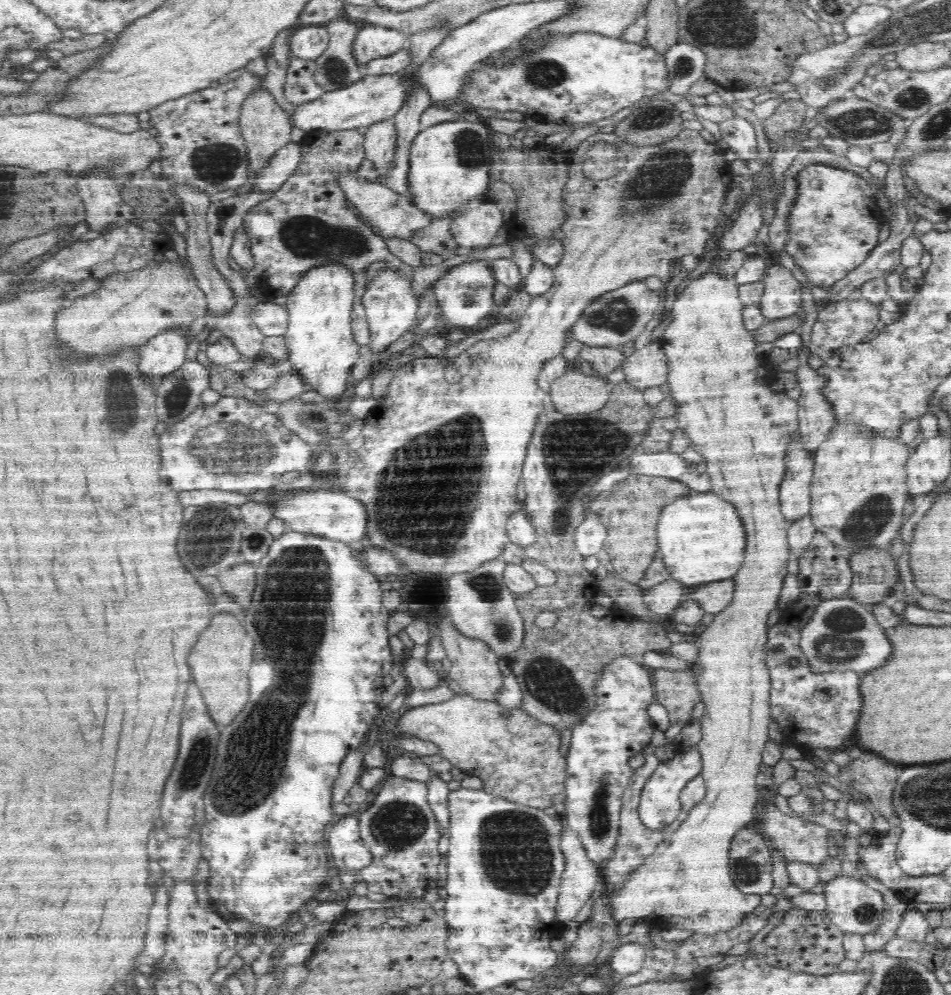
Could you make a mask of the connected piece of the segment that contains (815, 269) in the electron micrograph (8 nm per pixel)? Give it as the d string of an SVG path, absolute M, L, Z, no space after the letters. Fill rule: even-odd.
M822 163L818 164L810 164L810 166L806 166L804 170L800 170L799 175L797 176L797 197L795 198L795 203L793 204L789 217L787 220L788 223L788 234L785 244L785 250L792 256L796 266L800 266L802 268L803 273L808 278L808 282L814 286L821 286L822 288L827 289L831 287L836 282L840 281L841 278L844 278L849 272L857 269L858 266L862 264L866 260L868 253L875 247L878 246L878 233L879 233L879 225L882 221L880 210L878 205L876 205L876 198L874 191L870 189L870 185L865 182L865 180L856 175L856 173L852 171L848 171L846 169L839 169L833 166L824 165ZM814 182L820 182L819 187L813 188Z

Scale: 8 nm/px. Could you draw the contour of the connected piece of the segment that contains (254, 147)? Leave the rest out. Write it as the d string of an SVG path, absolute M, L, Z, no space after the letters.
M264 87L264 89L254 90L242 102L239 127L246 142L247 157L249 160L248 170L250 173L249 179L237 190L237 195L243 195L249 193L254 188L254 180L256 180L258 170L266 168L268 160L274 156L275 152L291 142L290 132L292 132L293 123L288 113L274 101L274 97Z

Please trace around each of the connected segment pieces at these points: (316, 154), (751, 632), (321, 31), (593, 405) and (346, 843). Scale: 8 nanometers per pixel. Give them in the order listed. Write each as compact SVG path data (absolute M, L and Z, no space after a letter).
M356 129L320 130L308 133L300 143L302 149L300 166L273 193L272 198L259 202L248 211L248 214L245 214L243 229L250 241L255 264L253 274L255 284L260 291L272 292L275 297L287 295L297 285L296 279L302 273L336 261L340 265L350 268L352 276L354 276L354 274L362 272L364 268L368 268L373 262L385 260L384 268L394 269L412 281L412 266L404 264L402 260L394 256L387 247L385 237L374 233L348 209L348 205L346 205L348 198L338 186L337 176L356 173L362 160L366 158L366 151L363 147L364 138L365 136Z
M701 274L697 275L696 279L692 280L680 294L676 296L675 301L673 302L674 308L672 308L672 320L668 323L668 328L664 332L664 337L661 339L660 344L662 350L666 352L666 362L668 362L669 374L667 383L672 390L670 390L671 399L675 401L678 411L675 414L678 422L678 428L681 428L687 437L690 438L691 444L696 446L698 452L702 454L702 457L706 458L706 468L708 476L710 476L710 481L712 482L712 492L720 494L724 500L728 500L730 504L736 506L738 510L738 516L742 518L744 522L744 528L746 528L746 558L744 558L744 564L742 568L738 570L738 574L734 576L734 596L730 606L727 606L722 612L719 612L715 617L711 617L706 622L706 630L699 636L696 641L698 645L698 660L693 664L698 664L701 666L701 675L696 676L696 685L698 685L699 698L702 702L705 703L705 710L701 716L701 732L703 737L696 745L696 749L701 754L701 763L702 770L701 774L704 781L706 781L706 796L700 804L696 804L692 811L688 813L688 817L684 820L681 826L670 836L670 840L666 839L662 844L660 844L656 851L646 858L646 861L638 866L635 871L630 873L628 880L617 889L610 889L607 887L605 892L608 898L608 907L611 912L611 916L616 920L626 920L626 918L636 918L636 919L646 919L650 922L652 927L657 927L659 929L672 929L680 928L682 930L690 930L690 932L700 933L701 935L713 935L716 933L721 933L722 931L727 931L733 929L737 924L741 923L741 920L749 913L752 912L762 900L758 895L744 895L740 890L736 889L736 886L731 880L731 868L729 867L729 849L732 843L732 840L735 838L736 834L743 830L744 828L754 825L754 815L756 814L755 807L758 802L758 791L756 789L756 774L760 772L758 769L760 764L762 764L762 751L764 750L766 742L770 736L768 731L768 726L770 726L771 719L771 706L769 703L770 700L770 689L771 689L771 678L770 673L766 664L766 655L765 655L765 644L767 643L767 632L768 626L768 614L773 608L777 607L777 602L779 599L779 594L783 585L784 577L788 574L788 554L790 552L789 542L787 539L787 527L786 519L782 512L780 512L780 501L779 501L779 486L782 483L782 476L786 474L785 469L785 458L786 458L786 449L791 441L792 434L799 430L799 405L796 400L790 399L786 392L775 393L774 390L769 389L770 380L772 380L772 370L770 366L762 366L762 358L756 354L756 341L753 338L753 332L746 330L746 327L743 323L743 310L745 304L741 301L739 297L739 284L734 282L733 278L728 276L722 277L716 274Z
M298 25L290 36L290 54L298 58L316 60L328 48L328 44L329 32L325 25Z
M566 372L563 376L560 376L548 392L551 396L556 410L560 410L564 415L578 415L589 414L595 411L601 410L610 401L610 392L606 388L606 382L600 380L600 378L594 378L594 376L584 376L582 372Z
M355 814L339 817L330 825L327 848L334 857L336 869L341 872L357 873L370 866L373 860L360 837L359 817Z

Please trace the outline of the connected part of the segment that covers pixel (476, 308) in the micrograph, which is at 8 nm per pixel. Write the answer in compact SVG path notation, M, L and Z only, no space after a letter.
M472 261L471 263L459 264L437 280L431 287L436 295L436 302L440 308L441 318L440 327L442 329L453 327L456 328L470 328L476 324L482 324L482 320L496 306L492 293L495 284L498 283L493 277L493 270L489 261Z

